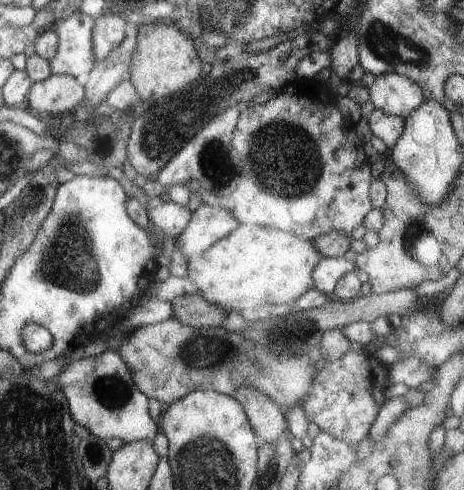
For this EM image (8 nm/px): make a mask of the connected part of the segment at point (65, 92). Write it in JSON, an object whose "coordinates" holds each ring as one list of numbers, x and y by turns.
{"coordinates":[[53,74,45,81,36,83,28,97,29,108,37,116,53,115,56,119,63,113,75,111,83,107,85,87,76,81,76,76]]}

